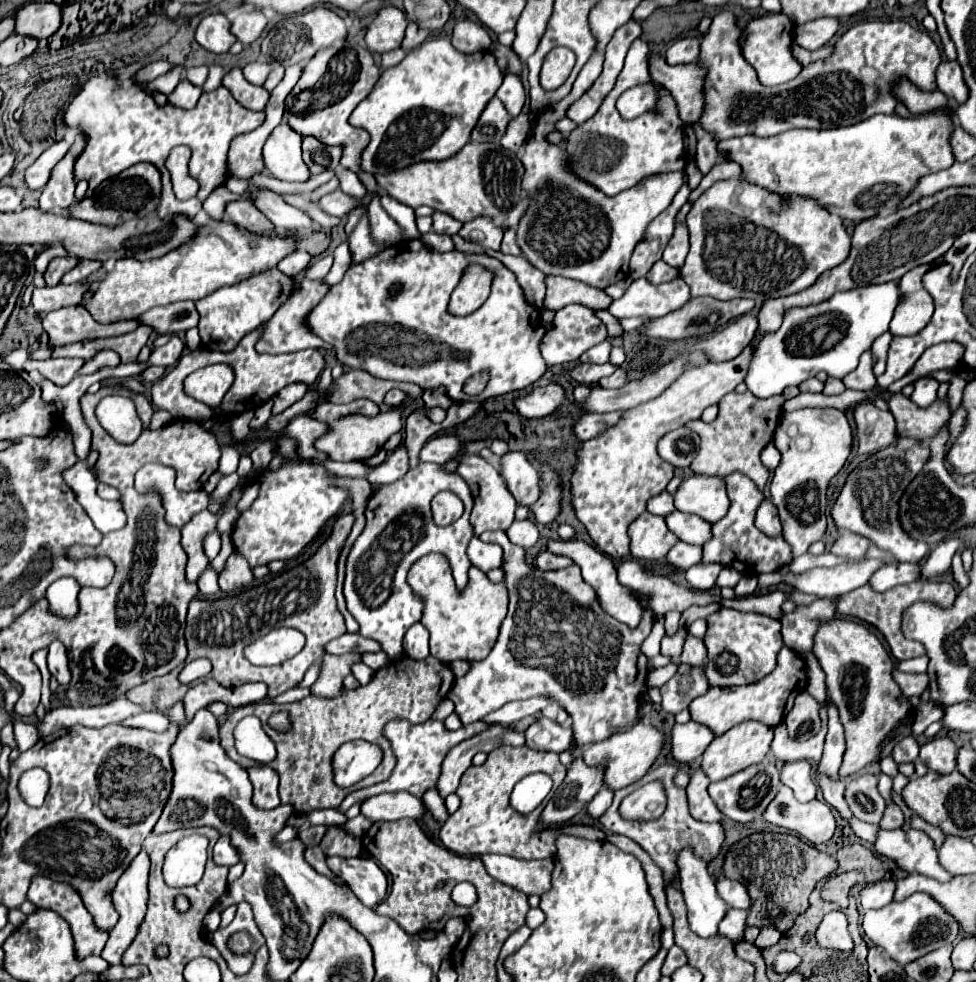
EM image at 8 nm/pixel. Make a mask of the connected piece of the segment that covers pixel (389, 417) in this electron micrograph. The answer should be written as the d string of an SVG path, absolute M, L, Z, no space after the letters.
M395 408L387 412L379 412L377 416L371 416L371 418L363 414L349 414L349 416L331 420L327 424L327 432L315 440L315 448L333 460L343 460L343 462L369 460L383 448L389 436L399 430L401 430L401 414Z

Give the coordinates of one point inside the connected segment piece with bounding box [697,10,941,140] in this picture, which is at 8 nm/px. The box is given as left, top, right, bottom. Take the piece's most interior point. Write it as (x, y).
(852, 84)

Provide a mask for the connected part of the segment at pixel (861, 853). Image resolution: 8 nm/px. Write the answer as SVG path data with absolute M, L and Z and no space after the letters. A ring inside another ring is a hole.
M861 844L843 846L837 852L837 862L839 862L839 866L851 866L851 870L863 872L865 884L873 884L877 880L883 880L883 876L885 876L883 860L873 850L861 846Z

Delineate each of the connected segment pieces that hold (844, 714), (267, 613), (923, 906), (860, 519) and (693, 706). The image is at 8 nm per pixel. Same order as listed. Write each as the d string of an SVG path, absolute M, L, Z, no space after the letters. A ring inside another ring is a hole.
M833 618L831 622L821 624L815 634L813 654L827 674L829 698L837 704L845 728L847 750L839 772L847 778L879 758L885 738L911 716L913 707L893 678L895 660L863 624L845 618Z
M341 516L335 520L329 538L319 546L319 550L305 560L303 564L285 570L281 574L271 576L267 582L261 582L253 588L247 588L239 594L219 598L219 600L191 600L187 612L187 626L185 626L185 640L189 648L186 661L159 680L149 680L125 694L125 698L133 700L133 704L141 704L145 712L161 712L161 708L171 708L173 704L181 702L187 692L187 684L179 682L179 672L185 664L197 658L207 658L213 662L213 670L209 678L217 680L225 688L237 688L247 682L265 682L269 692L267 700L295 688L311 664L321 660L323 646L345 634L345 620L335 604L335 582L337 582L337 558L343 548L343 542L353 526L353 516ZM273 628L295 628L305 636L305 648L281 666L273 666L271 670L261 670L259 666L249 664L243 656L245 644L257 640L257 636L265 636Z
M915 892L903 902L891 902L879 910L867 910L863 918L863 932L871 938L873 944L881 946L895 962L901 966L955 942L959 930L953 916L949 916L931 896Z
M889 446L867 460L863 460L845 480L841 494L831 508L831 518L839 530L849 530L853 534L865 536L877 548L891 552L897 562L921 562L929 556L931 548L927 544L911 542L911 538L901 530L897 522L897 500L901 498L907 484L923 470L925 460L929 460L929 448L925 446L911 446L899 448Z
M783 646L777 658L777 668L769 676L765 676L761 682L747 684L747 686L731 686L731 688L711 686L707 694L695 698L689 704L691 720L711 728L715 736L721 736L723 732L731 730L739 722L747 722L747 720L757 720L765 726L775 728L785 720L785 716L789 714L789 708L793 708L793 700L797 692L803 692L807 688L807 680L809 676L807 676L805 660L797 656L797 652Z

